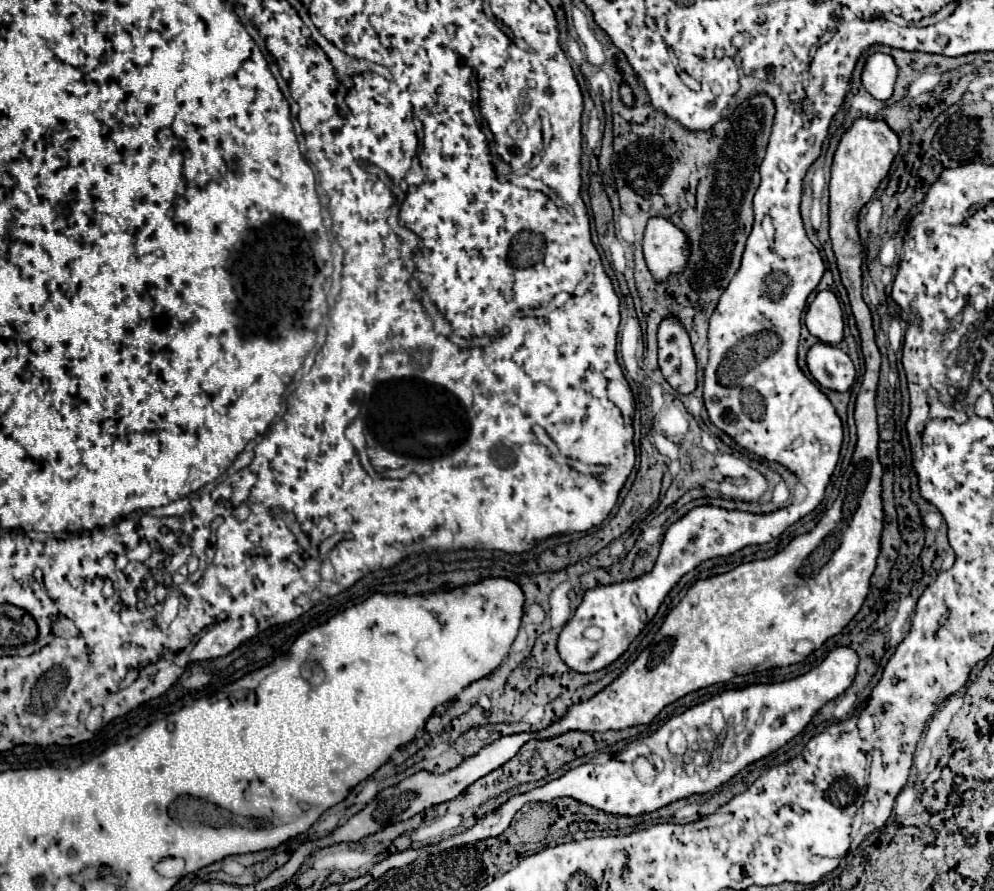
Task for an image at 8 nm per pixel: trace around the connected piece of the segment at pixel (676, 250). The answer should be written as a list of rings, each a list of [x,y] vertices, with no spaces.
[[[650,219],[644,233],[644,257],[656,279],[666,279],[666,275],[682,271],[686,267],[686,255],[690,255],[686,235],[668,219]]]

